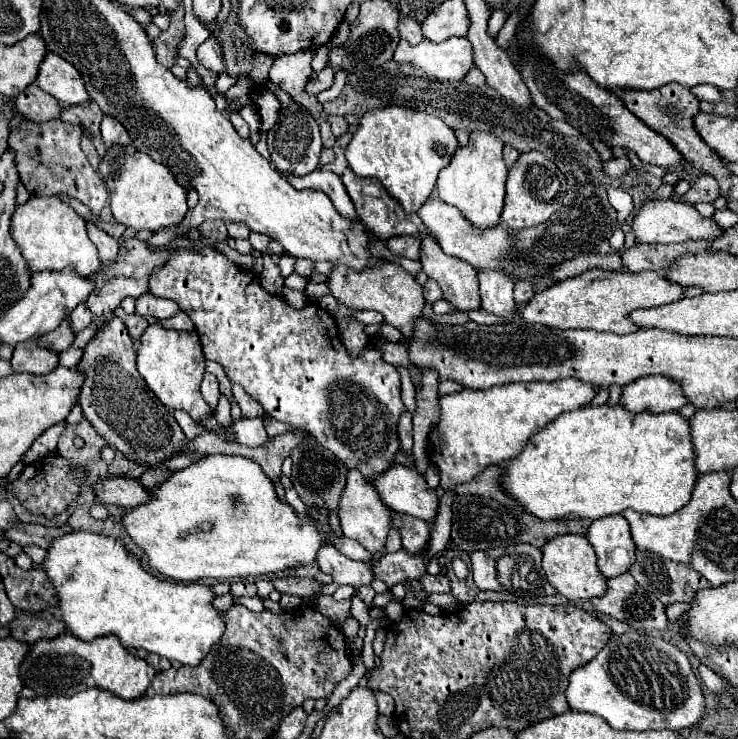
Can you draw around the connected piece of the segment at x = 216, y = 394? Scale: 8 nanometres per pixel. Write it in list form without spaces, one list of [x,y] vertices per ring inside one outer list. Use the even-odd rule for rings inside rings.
[[[206,374],[204,380],[202,380],[202,386],[200,386],[204,400],[206,400],[212,408],[216,408],[218,398],[220,398],[220,388],[218,388],[218,386],[220,386],[220,384],[218,384],[218,380],[216,380],[212,374]]]

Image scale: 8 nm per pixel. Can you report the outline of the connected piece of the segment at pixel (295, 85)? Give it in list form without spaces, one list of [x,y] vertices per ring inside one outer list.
[[[302,50],[296,54],[274,58],[274,66],[270,68],[270,82],[278,84],[302,106],[306,106],[314,118],[320,118],[322,104],[314,96],[304,92],[304,86],[312,72],[310,68],[312,58],[314,58],[314,50]]]

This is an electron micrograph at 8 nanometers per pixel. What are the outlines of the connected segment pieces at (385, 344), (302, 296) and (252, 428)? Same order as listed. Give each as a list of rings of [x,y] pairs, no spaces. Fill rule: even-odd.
[[[380,334],[376,336],[376,344],[378,344],[380,352],[382,352],[382,360],[384,360],[384,362],[388,362],[388,364],[392,364],[392,366],[404,366],[404,368],[412,366],[410,360],[408,360],[408,350],[406,350],[406,346],[396,344],[396,342],[390,342],[390,340],[386,340],[386,338],[380,336]]]
[[[284,286],[282,295],[288,304],[290,304],[294,309],[300,310],[307,304],[308,298],[304,292]]]
[[[240,418],[222,430],[226,434],[234,434],[234,440],[244,446],[256,448],[256,446],[266,446],[266,442],[268,442],[268,434],[264,430],[262,418],[252,418],[252,420]]]

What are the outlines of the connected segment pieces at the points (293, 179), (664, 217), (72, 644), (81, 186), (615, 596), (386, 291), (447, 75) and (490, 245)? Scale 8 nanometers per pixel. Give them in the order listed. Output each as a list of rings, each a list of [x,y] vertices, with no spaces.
[[[314,170],[306,176],[293,176],[291,174],[285,174],[284,177],[290,180],[290,184],[296,188],[296,190],[320,190],[324,192],[334,208],[350,222],[360,222],[360,218],[356,216],[354,212],[354,204],[350,200],[350,196],[346,194],[346,188],[340,180],[340,176],[336,176],[332,170]]]
[[[650,200],[642,204],[638,214],[634,216],[632,234],[636,236],[638,244],[672,244],[672,242],[686,242],[686,240],[716,238],[722,234],[722,228],[716,226],[712,218],[702,218],[690,204],[676,202],[676,200]]]
[[[64,632],[52,640],[32,644],[20,664],[20,676],[24,686],[32,688],[38,696],[72,696],[86,688],[102,688],[124,700],[134,700],[146,692],[156,670],[142,658],[134,658],[112,634],[84,642],[70,632]]]
[[[48,120],[42,124],[30,122],[22,128],[22,132],[12,132],[8,144],[16,150],[18,174],[30,194],[56,196],[58,192],[64,192],[72,198],[78,198],[92,210],[94,216],[98,216],[108,200],[108,192],[104,180],[90,166],[80,148],[80,136],[82,128],[62,120]]]
[[[630,572],[608,580],[606,594],[600,598],[592,598],[592,604],[594,604],[596,612],[602,612],[620,622],[626,622],[628,626],[632,626],[636,630],[666,630],[668,628],[668,618],[664,614],[666,606],[660,600],[656,600],[656,596],[652,596],[652,592],[648,592],[646,588],[636,584],[636,580],[632,578]]]
[[[378,262],[372,268],[360,272],[348,268],[346,264],[334,264],[328,274],[330,294],[344,306],[352,310],[376,310],[384,314],[384,322],[396,326],[408,338],[412,336],[412,324],[416,316],[422,316],[424,288],[416,282],[416,276],[406,272],[398,262]]]
[[[448,38],[440,44],[422,40],[416,46],[400,40],[394,52],[394,60],[398,64],[408,62],[422,70],[426,76],[440,82],[460,80],[474,66],[472,44],[468,44],[466,38]]]
[[[430,196],[430,198],[420,206],[418,216],[422,218],[424,226],[426,226],[428,232],[436,238],[438,246],[440,246],[446,254],[456,256],[456,258],[460,258],[460,260],[464,260],[464,262],[470,262],[476,270],[488,270],[488,268],[500,266],[504,254],[510,250],[510,246],[512,246],[512,242],[514,242],[512,236],[510,236],[510,232],[508,232],[502,224],[498,224],[498,228],[490,228],[490,230],[486,230],[486,232],[476,230],[476,228],[472,228],[472,224],[468,224],[468,222],[464,220],[464,216],[462,216],[454,206],[444,204],[444,202],[438,200],[436,196]]]

